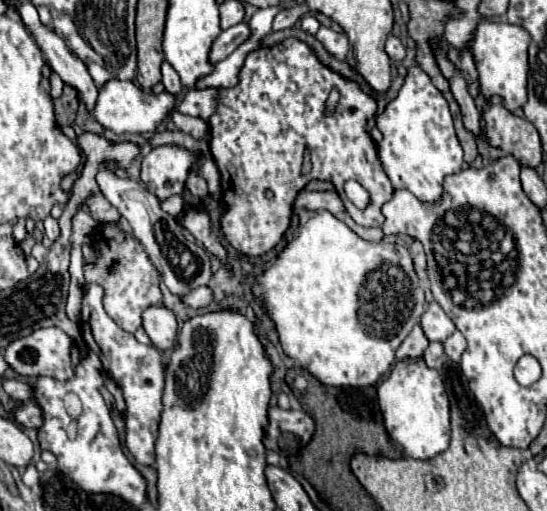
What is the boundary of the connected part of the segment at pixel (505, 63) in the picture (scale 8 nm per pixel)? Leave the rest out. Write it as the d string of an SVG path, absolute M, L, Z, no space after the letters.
M480 23L475 34L472 55L480 77L480 89L486 99L500 95L508 111L516 111L526 103L528 77L528 43L530 35L524 27L510 23Z

